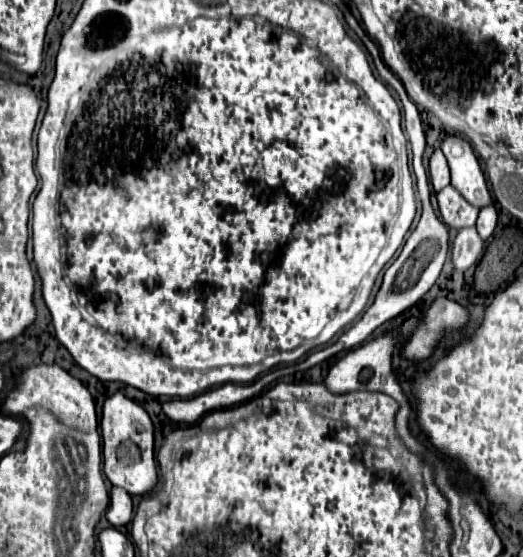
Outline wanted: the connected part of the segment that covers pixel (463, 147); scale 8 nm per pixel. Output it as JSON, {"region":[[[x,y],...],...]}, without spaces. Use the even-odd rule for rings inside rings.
{"region":[[[450,135],[442,141],[440,149],[444,151],[450,173],[452,173],[452,185],[476,207],[486,207],[492,203],[484,171],[480,167],[480,161],[472,149],[472,145],[464,137]]]}

